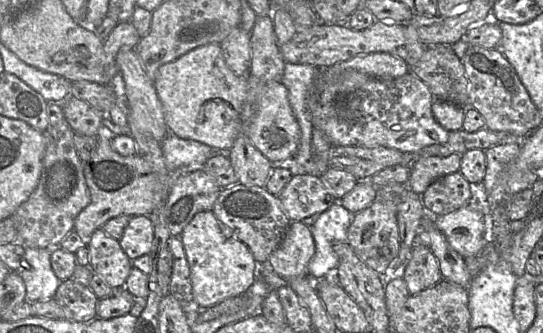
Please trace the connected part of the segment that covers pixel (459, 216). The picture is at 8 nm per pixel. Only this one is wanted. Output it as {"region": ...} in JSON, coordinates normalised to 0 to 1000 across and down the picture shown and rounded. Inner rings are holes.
{"region":[[[862,616],[797,652],[799,676],[853,775],[878,766],[897,733],[890,646]]]}

